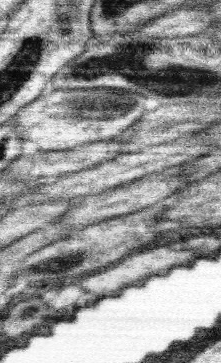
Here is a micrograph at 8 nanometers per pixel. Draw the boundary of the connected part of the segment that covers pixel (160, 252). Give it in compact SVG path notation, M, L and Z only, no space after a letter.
M153 248L153 250L139 250L131 252L129 256L125 256L119 262L115 262L113 266L101 270L101 272L95 272L95 274L89 274L85 276L83 280L77 280L81 284L82 288L93 292L93 294L99 294L99 296L117 296L119 290L123 290L125 286L133 286L133 284L141 284L145 278L149 276L155 276L155 274L165 274L167 270L171 270L173 266L181 266L181 264L189 264L193 262L195 258L199 256L205 256L205 252L193 252L193 250L183 250L183 252L175 252L171 248Z

